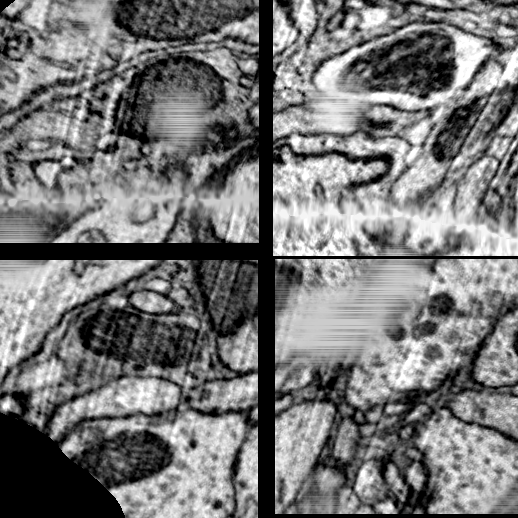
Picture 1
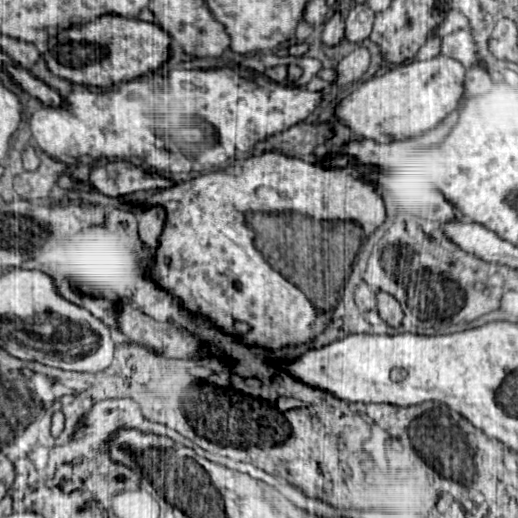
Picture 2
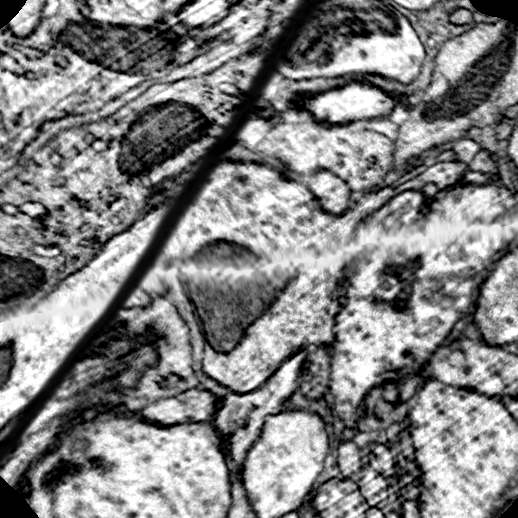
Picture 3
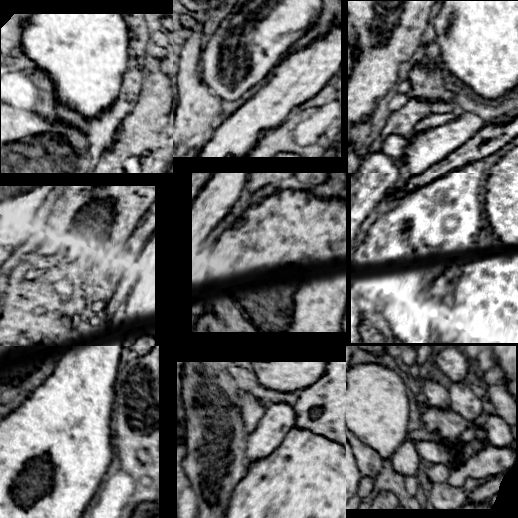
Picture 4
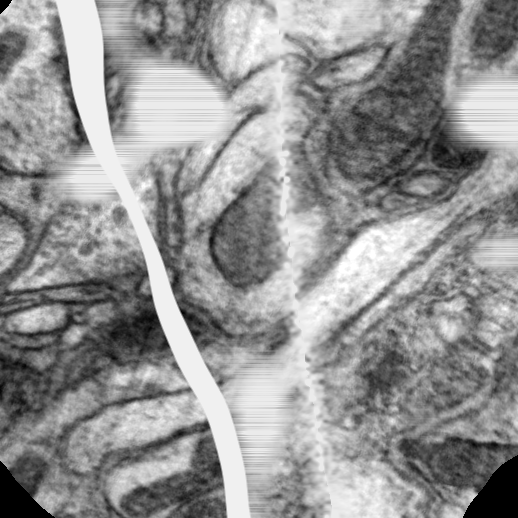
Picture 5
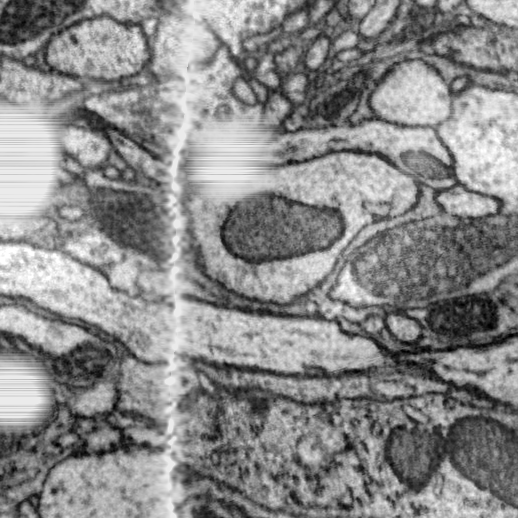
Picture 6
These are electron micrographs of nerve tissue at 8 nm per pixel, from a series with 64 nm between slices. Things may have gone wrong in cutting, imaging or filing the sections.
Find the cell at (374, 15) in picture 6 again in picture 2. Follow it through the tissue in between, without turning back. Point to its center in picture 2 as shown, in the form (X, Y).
(352, 67)

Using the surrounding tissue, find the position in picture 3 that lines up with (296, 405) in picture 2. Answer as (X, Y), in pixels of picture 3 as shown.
(139, 195)

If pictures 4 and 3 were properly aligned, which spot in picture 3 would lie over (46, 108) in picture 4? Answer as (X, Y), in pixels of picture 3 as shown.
(141, 13)

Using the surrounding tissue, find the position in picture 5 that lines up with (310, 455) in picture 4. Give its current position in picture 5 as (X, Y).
(315, 31)

